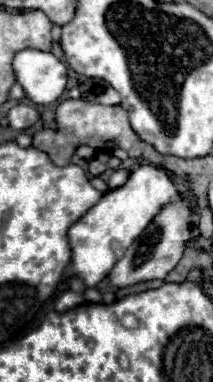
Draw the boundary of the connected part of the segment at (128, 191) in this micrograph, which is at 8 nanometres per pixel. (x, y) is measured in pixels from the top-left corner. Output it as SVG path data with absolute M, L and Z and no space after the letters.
M152 164L138 166L124 186L106 192L100 202L68 230L72 246L72 266L74 272L84 280L84 284L96 286L102 278L106 278L112 266L124 256L128 246L144 232L146 224L150 224L160 208L172 200L178 200L176 186L172 184L166 170Z

